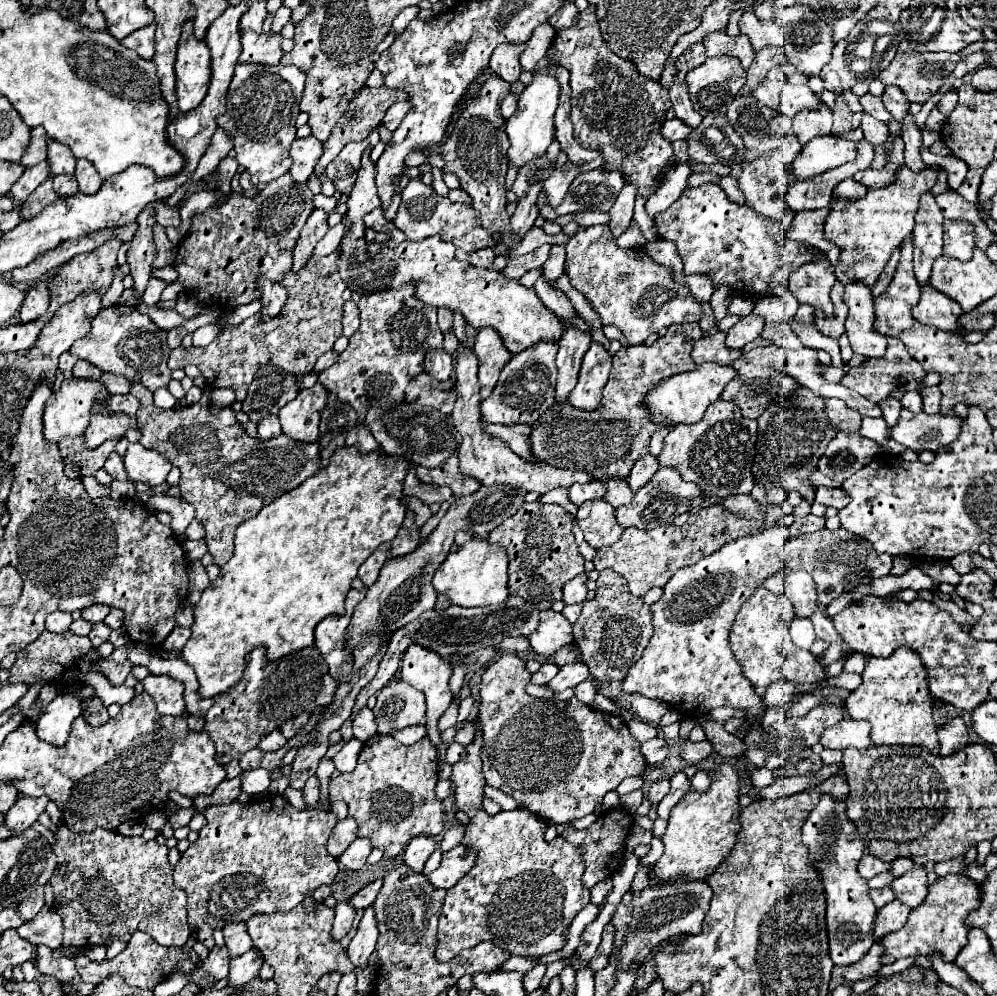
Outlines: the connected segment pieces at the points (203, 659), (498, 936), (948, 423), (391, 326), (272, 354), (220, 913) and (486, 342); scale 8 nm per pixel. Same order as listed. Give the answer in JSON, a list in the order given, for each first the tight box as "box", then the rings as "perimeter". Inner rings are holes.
[{"box":[180,446,408,698],"perimeter":[[[354,446],[338,448],[326,468],[236,528],[234,554],[220,568],[220,576],[202,592],[200,602],[194,604],[192,636],[180,652],[180,658],[196,672],[202,698],[222,694],[236,684],[244,672],[244,658],[254,648],[262,646],[268,660],[278,660],[288,652],[312,646],[314,628],[324,616],[344,614],[344,598],[360,564],[400,530],[406,514],[400,498],[408,466],[406,456],[378,452],[362,456]]]},{"box":[436,726,590,962],"perimeter":[[[480,726],[476,728],[476,740],[466,746],[466,760],[452,766],[452,784],[454,784],[454,804],[458,810],[470,816],[470,822],[464,824],[466,832],[462,844],[468,844],[476,852],[476,864],[470,872],[446,892],[446,900],[440,914],[438,934],[436,934],[436,958],[440,962],[450,962],[462,948],[472,948],[478,942],[490,940],[496,946],[508,950],[512,956],[526,956],[526,958],[542,958],[554,950],[560,950],[566,944],[566,934],[574,916],[590,902],[590,890],[582,886],[580,878],[584,872],[584,862],[580,852],[566,842],[562,836],[554,838],[552,842],[544,840],[544,832],[548,822],[536,814],[528,814],[526,810],[512,810],[512,812],[498,812],[496,816],[488,816],[482,808],[482,762],[480,762]]]},{"box":[892,410,960,452],"perimeter":[[[902,410],[896,426],[892,428],[892,440],[900,442],[914,452],[932,450],[952,444],[960,434],[960,420],[954,412],[950,414],[912,414]]]},{"box":[318,284,442,426],"perimeter":[[[404,284],[398,290],[384,290],[362,296],[358,302],[360,308],[360,328],[350,336],[348,348],[338,356],[336,364],[318,372],[318,384],[328,392],[336,394],[342,402],[350,404],[358,414],[358,424],[366,426],[366,412],[374,406],[388,406],[404,400],[406,386],[412,378],[424,372],[424,356],[430,350],[442,348],[442,332],[436,322],[436,308],[414,298],[412,284]]]},{"box":[168,252,346,402],"perimeter":[[[336,252],[320,258],[312,256],[312,260],[308,260],[300,272],[288,272],[280,282],[288,290],[288,304],[284,304],[278,316],[260,320],[256,314],[234,328],[222,330],[218,338],[206,348],[180,346],[170,352],[168,368],[176,370],[188,364],[196,364],[208,385],[212,388],[232,388],[238,402],[246,398],[246,390],[262,364],[272,364],[276,368],[288,370],[285,374],[304,375],[312,372],[316,360],[324,352],[332,350],[336,338],[342,334],[342,292],[346,290],[346,284],[336,272],[336,260]],[[240,332],[244,340],[242,344]]]},{"box":[174,794,338,930],"perimeter":[[[264,794],[258,798],[252,798],[246,804],[240,804],[238,800],[234,800],[232,804],[224,804],[224,806],[210,806],[206,810],[206,826],[200,830],[200,836],[194,844],[190,844],[190,848],[180,856],[176,868],[174,868],[174,884],[176,888],[184,890],[188,896],[188,924],[194,930],[200,930],[202,924],[208,924],[212,930],[222,928],[228,922],[246,922],[250,916],[254,914],[270,914],[276,910],[292,910],[298,902],[304,900],[304,896],[310,896],[318,886],[322,884],[332,884],[336,874],[338,874],[338,862],[334,856],[328,854],[326,850],[326,842],[328,836],[334,828],[334,824],[338,822],[338,818],[334,814],[330,814],[330,810],[298,810],[294,808],[282,794]]]},{"box":[474,328,510,398],"perimeter":[[[482,328],[474,342],[474,352],[478,358],[478,380],[480,380],[480,398],[488,398],[492,388],[498,382],[502,366],[510,360],[510,352],[504,346],[502,338],[492,328]]]}]

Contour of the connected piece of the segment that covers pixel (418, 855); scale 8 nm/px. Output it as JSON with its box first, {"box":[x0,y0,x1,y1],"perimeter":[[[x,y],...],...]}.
{"box":[402,836,434,872],"perimeter":[[[420,836],[408,844],[408,848],[402,854],[402,860],[406,866],[410,866],[416,872],[424,872],[424,864],[428,856],[434,852],[434,840],[428,836]]]}

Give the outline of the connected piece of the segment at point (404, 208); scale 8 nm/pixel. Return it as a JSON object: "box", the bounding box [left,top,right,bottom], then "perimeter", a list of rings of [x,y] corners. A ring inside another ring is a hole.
{"box":[394,176,492,260],"perimeter":[[[420,176],[410,178],[406,188],[400,194],[402,202],[400,208],[396,212],[394,224],[406,234],[406,238],[410,240],[422,240],[428,236],[440,236],[442,240],[448,240],[456,246],[456,258],[458,260],[468,260],[472,252],[476,252],[478,248],[488,248],[492,246],[492,238],[490,234],[482,228],[478,214],[472,206],[468,204],[460,204],[460,202],[450,202],[450,198],[440,198],[432,186],[424,184],[420,180]]]}

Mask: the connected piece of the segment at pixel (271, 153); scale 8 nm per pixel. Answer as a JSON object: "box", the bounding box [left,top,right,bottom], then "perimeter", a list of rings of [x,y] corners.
{"box":[218,64,304,188],"perimeter":[[[236,64],[234,68],[234,78],[230,82],[228,94],[226,94],[226,112],[218,116],[218,126],[234,140],[234,150],[236,150],[236,160],[240,166],[244,166],[250,172],[252,184],[258,188],[264,188],[268,182],[280,178],[284,172],[288,172],[292,160],[288,156],[290,144],[296,136],[296,126],[294,120],[300,114],[300,98],[304,90],[304,72],[300,72],[296,66],[272,66],[272,64]]]}

